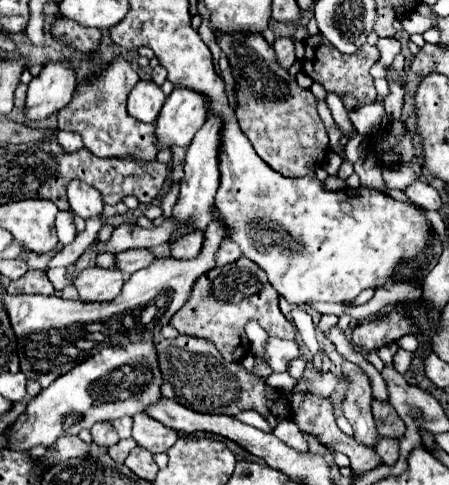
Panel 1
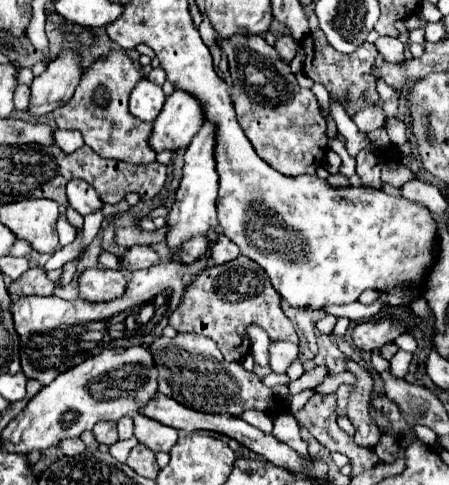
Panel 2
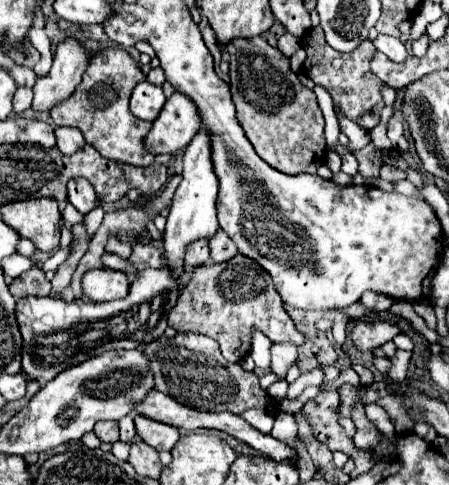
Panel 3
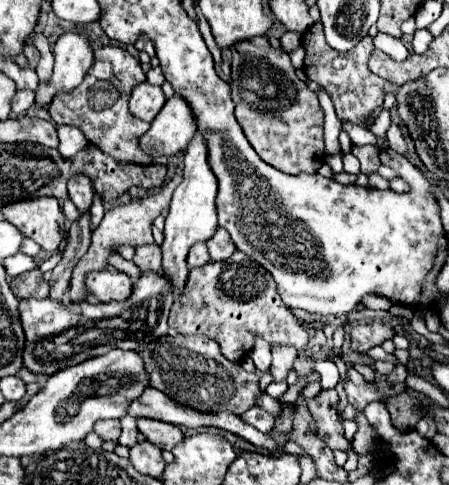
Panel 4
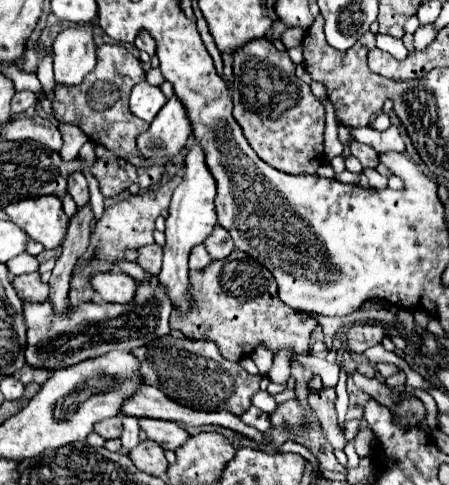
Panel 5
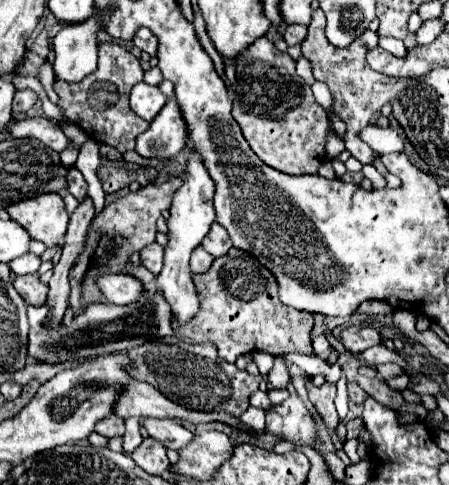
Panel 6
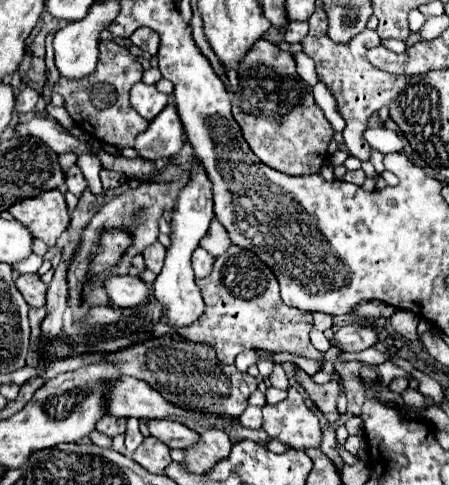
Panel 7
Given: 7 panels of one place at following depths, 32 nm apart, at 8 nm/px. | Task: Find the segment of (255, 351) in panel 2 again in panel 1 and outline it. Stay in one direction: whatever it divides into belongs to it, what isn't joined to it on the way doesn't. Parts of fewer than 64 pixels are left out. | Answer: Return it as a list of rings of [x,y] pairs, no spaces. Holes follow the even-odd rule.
[[[248,322],[246,334],[248,334],[248,340],[250,340],[250,346],[252,346],[254,356],[256,356],[258,360],[266,362],[264,350],[266,350],[266,344],[268,344],[268,334],[264,332],[264,328],[260,328],[256,322]]]

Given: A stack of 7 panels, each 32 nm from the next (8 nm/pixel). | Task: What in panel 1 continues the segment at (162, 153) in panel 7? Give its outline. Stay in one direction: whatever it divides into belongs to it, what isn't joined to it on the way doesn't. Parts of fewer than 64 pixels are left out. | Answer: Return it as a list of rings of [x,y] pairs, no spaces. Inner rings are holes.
[[[174,88],[156,120],[156,146],[188,146],[208,118],[206,98],[186,88]]]

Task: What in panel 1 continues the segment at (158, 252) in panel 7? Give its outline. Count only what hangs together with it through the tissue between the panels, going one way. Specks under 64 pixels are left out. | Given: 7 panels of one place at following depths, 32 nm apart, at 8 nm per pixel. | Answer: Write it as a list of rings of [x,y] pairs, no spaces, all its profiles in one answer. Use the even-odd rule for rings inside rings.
[[[132,248],[128,252],[116,254],[116,268],[124,274],[134,274],[140,268],[148,268],[152,260],[156,260],[156,256],[148,248]]]

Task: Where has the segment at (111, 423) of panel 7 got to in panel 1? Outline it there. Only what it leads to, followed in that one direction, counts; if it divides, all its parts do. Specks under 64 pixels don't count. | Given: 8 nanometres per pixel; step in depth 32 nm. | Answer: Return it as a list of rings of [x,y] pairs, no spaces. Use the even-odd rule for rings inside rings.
[[[98,422],[92,426],[92,438],[98,446],[114,446],[120,438],[118,438],[118,432],[112,428],[110,422]]]

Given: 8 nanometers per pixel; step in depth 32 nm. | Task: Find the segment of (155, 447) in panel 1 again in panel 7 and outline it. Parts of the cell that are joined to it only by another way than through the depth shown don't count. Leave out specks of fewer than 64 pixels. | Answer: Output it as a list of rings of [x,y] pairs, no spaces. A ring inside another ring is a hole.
[[[164,418],[164,420],[146,420],[150,434],[160,438],[162,442],[166,442],[170,448],[190,448],[192,444],[196,444],[196,440],[200,440],[200,434],[190,430],[188,426]]]

